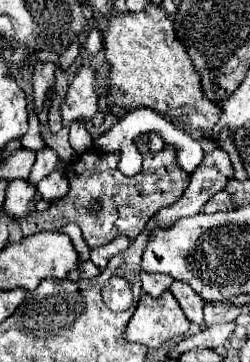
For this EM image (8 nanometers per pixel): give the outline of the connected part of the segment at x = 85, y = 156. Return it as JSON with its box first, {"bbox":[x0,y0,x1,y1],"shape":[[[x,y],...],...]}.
{"bbox":[19,134,189,250],"shape":[[[140,134],[137,138],[137,148],[143,156],[143,170],[139,174],[121,174],[117,168],[119,154],[89,150],[75,156],[75,160],[65,166],[65,176],[69,180],[67,196],[53,202],[41,214],[31,212],[21,218],[19,224],[23,236],[41,230],[61,230],[67,224],[77,224],[83,232],[85,244],[91,250],[109,244],[117,236],[127,236],[129,240],[135,240],[135,236],[141,234],[149,218],[155,216],[161,208],[169,208],[171,204],[175,204],[189,186],[189,174],[177,166],[173,148],[165,146],[161,152],[151,154],[147,148],[148,135]]]}

